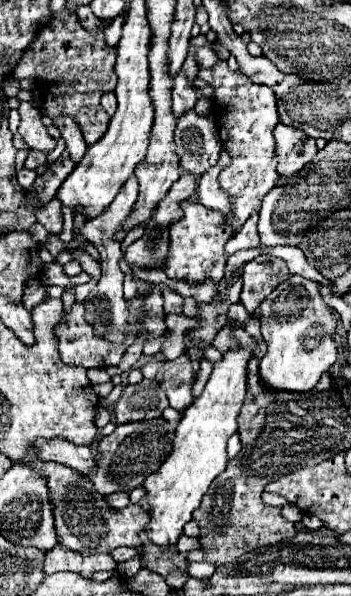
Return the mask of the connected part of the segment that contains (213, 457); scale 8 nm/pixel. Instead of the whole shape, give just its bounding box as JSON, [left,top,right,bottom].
[144,304,254,548]

